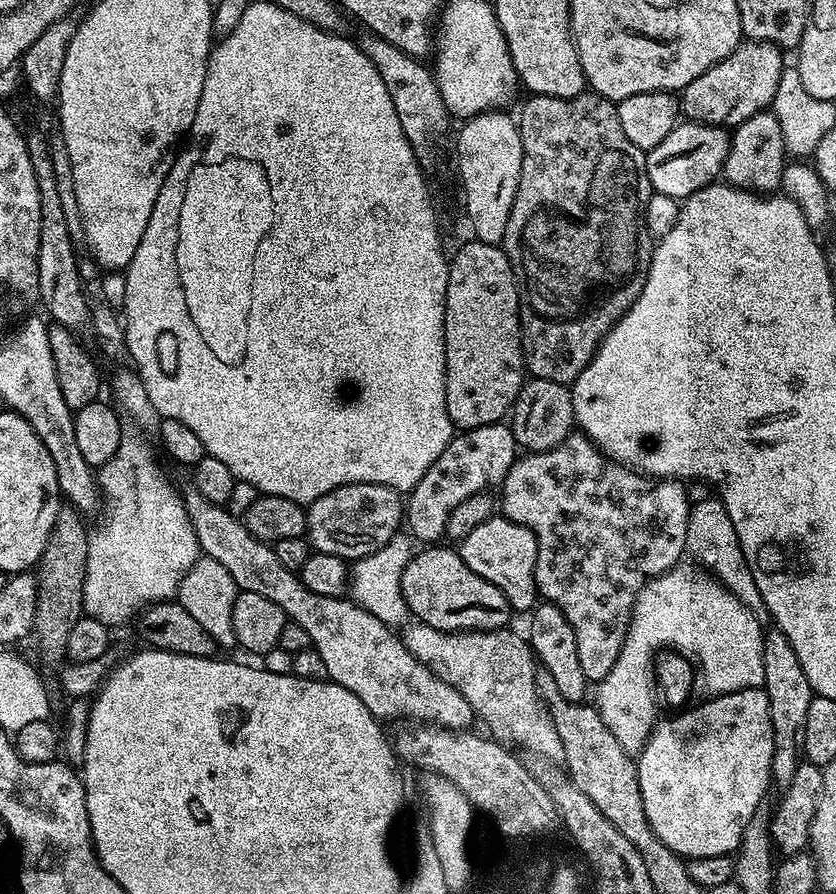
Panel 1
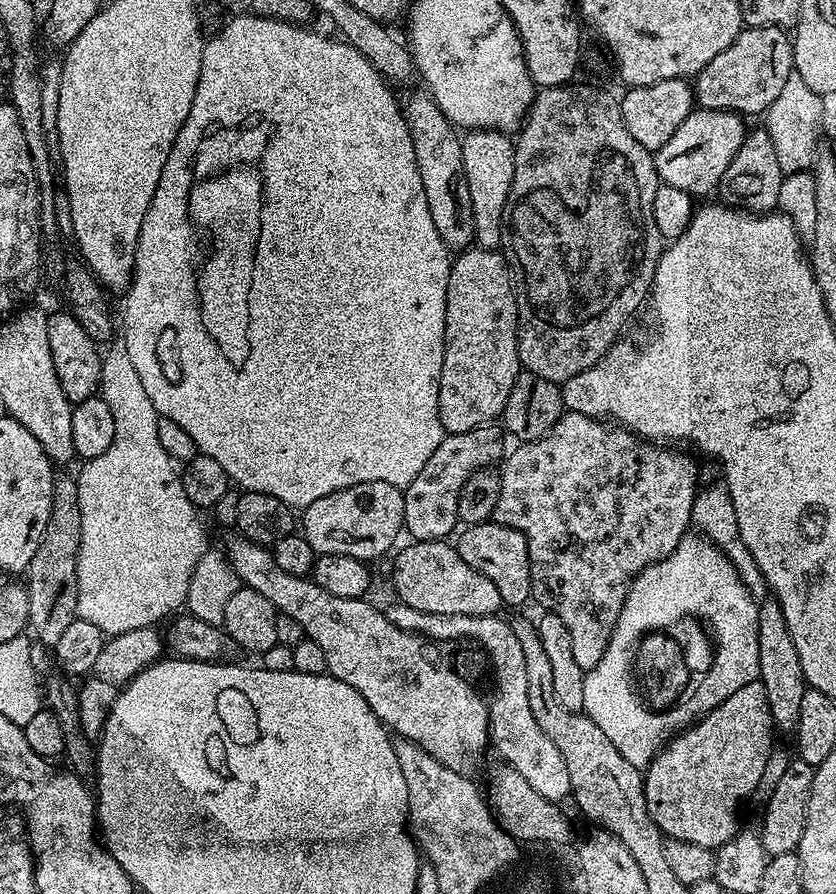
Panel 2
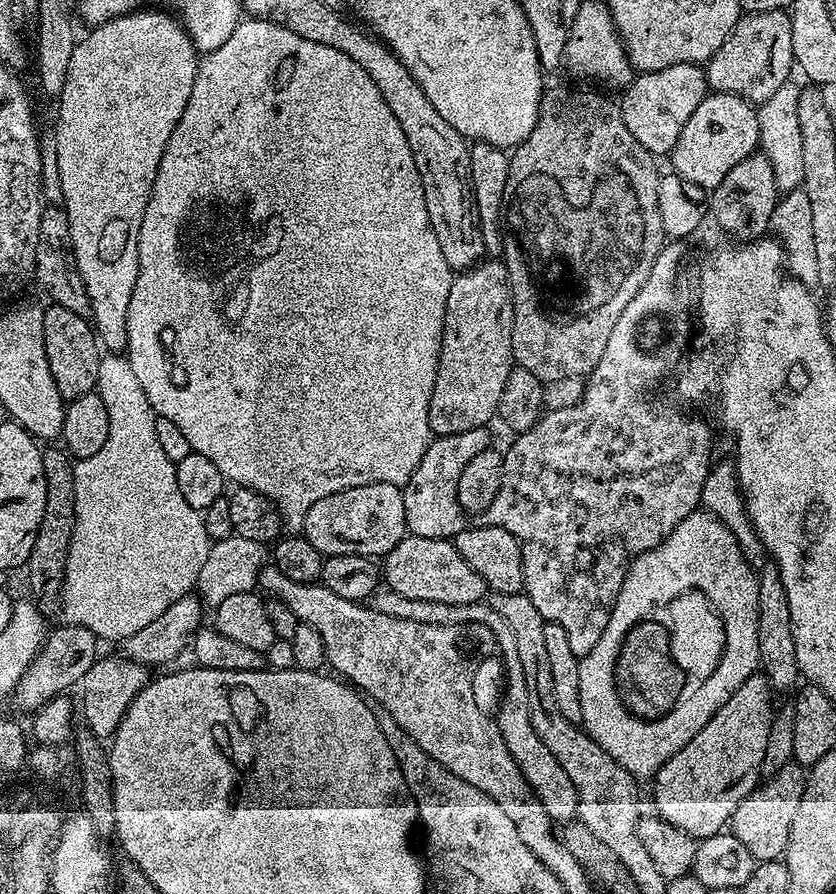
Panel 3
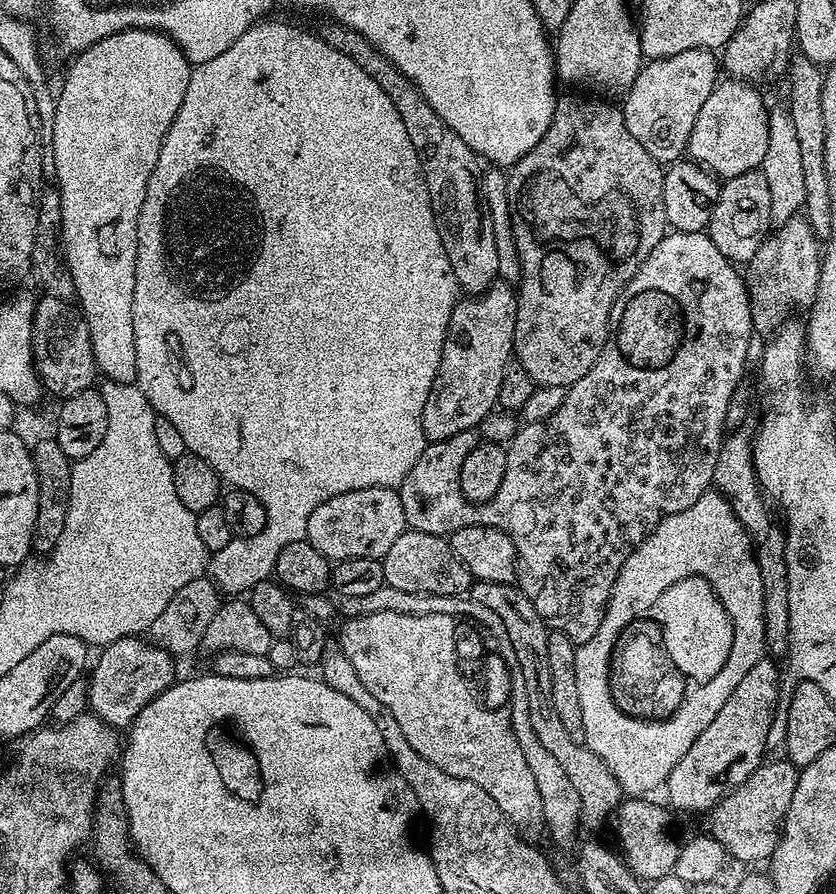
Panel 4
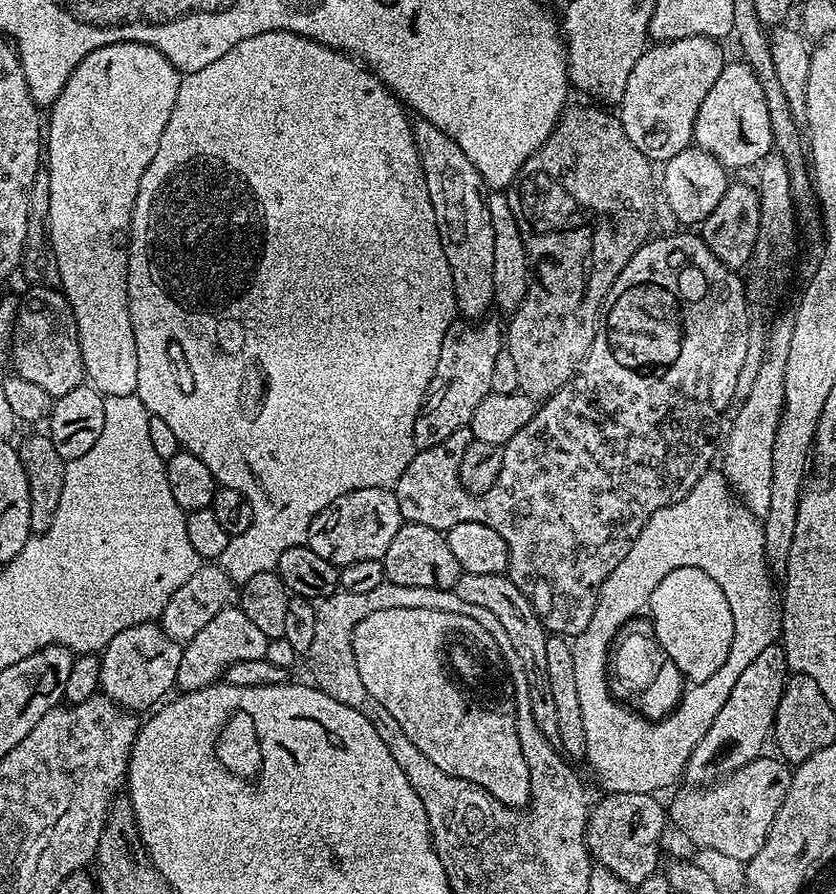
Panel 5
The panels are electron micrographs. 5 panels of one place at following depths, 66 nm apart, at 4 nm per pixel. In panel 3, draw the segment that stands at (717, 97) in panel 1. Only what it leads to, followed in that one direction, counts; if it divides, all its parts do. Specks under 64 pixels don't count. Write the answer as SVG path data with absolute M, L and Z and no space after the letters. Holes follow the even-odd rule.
M784 10L750 12L741 15L730 38L706 62L708 86L712 92L741 96L753 106L766 102L794 72L792 17Z

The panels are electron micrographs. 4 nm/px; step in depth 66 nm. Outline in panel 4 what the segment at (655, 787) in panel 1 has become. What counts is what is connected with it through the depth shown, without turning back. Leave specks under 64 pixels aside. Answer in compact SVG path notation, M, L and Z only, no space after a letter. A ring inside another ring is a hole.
M772 658L754 662L742 682L734 686L734 694L726 698L726 706L718 710L714 722L698 734L694 746L690 746L690 750L686 750L684 757L678 761L678 766L670 770L666 781L667 803L677 813L707 813L719 800L725 800L735 788L742 786L742 782L746 782L750 774L760 767L765 759L766 734L770 734L770 722L774 722L782 683L776 664L777 661Z

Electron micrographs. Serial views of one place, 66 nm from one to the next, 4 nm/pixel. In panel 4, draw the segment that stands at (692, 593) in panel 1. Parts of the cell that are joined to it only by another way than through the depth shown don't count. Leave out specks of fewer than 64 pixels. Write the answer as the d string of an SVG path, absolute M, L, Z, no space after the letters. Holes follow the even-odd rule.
M715 490L706 491L692 506L686 506L686 510L665 516L653 528L651 536L647 536L636 550L628 555L614 582L608 604L604 607L604 617L598 626L598 632L594 634L594 638L590 638L590 642L576 645L574 682L578 682L578 702L582 706L582 730L584 731L582 742L591 752L598 754L598 758L602 758L602 762L606 762L610 774L614 774L614 778L618 778L621 793L632 798L652 794L659 784L661 787L667 781L670 770L674 770L674 766L678 766L678 761L684 757L686 750L690 750L690 746L694 746L698 734L702 734L702 730L706 730L706 726L710 726L710 722L714 722L718 710L722 710L722 706L726 706L726 698L730 698L730 694L734 694L734 686L738 686L738 682L742 682L742 678L749 672L750 666L754 666L754 662L765 659L765 656L762 578L758 574L754 541L742 526L742 522L738 522L734 510L728 505L728 500ZM688 576L700 576L705 579L716 591L717 598L720 599L726 614L729 615L734 632L729 658L722 666L722 670L714 675L714 678L705 684L689 687L685 691L684 700L673 716L668 716L665 720L640 720L637 716L627 716L625 712L618 710L608 685L608 667L614 642L631 620L651 613L657 607L660 595L672 584Z

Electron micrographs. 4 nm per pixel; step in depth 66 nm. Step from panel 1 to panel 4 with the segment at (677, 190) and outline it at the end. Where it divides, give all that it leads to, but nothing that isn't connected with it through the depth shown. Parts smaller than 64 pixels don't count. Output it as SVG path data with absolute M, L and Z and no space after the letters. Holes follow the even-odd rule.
M731 78L725 81L717 83L702 110L698 110L686 149L693 163L724 180L761 167L767 148L770 109L753 85Z

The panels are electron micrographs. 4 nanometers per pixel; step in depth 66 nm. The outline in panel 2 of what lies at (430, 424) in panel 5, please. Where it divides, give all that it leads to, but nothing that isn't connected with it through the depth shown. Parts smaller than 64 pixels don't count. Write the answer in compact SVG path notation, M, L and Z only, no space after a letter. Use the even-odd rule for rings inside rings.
M479 246L463 249L453 259L446 286L444 357L438 386L438 418L445 433L482 428L503 417L506 398L510 398L510 390L514 390L514 382L522 371L516 341L517 327L516 285L512 283L512 270L503 251Z

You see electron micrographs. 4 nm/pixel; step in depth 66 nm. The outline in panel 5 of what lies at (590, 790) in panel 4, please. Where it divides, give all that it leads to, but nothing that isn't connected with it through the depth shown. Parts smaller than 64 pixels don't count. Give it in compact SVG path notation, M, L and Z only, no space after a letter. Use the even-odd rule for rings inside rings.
M469 572L461 574L454 591L458 598L490 610L490 614L496 615L498 622L502 622L506 634L510 637L510 643L514 645L514 651L526 670L526 682L530 690L530 714L534 714L538 730L542 730L542 734L546 734L548 740L558 741L558 717L554 697L550 694L550 673L546 671L546 642L549 633L538 618L538 614L534 614L534 606L530 606L526 594L522 594L522 590L518 590L518 586L514 586L514 582L506 574L499 576Z

